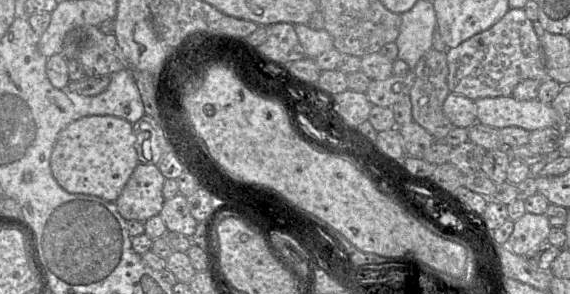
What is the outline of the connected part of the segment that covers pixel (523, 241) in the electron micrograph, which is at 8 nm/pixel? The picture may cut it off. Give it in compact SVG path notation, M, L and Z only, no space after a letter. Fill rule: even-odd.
M526 212L514 222L507 245L515 254L527 256L547 241L550 229L545 214Z

